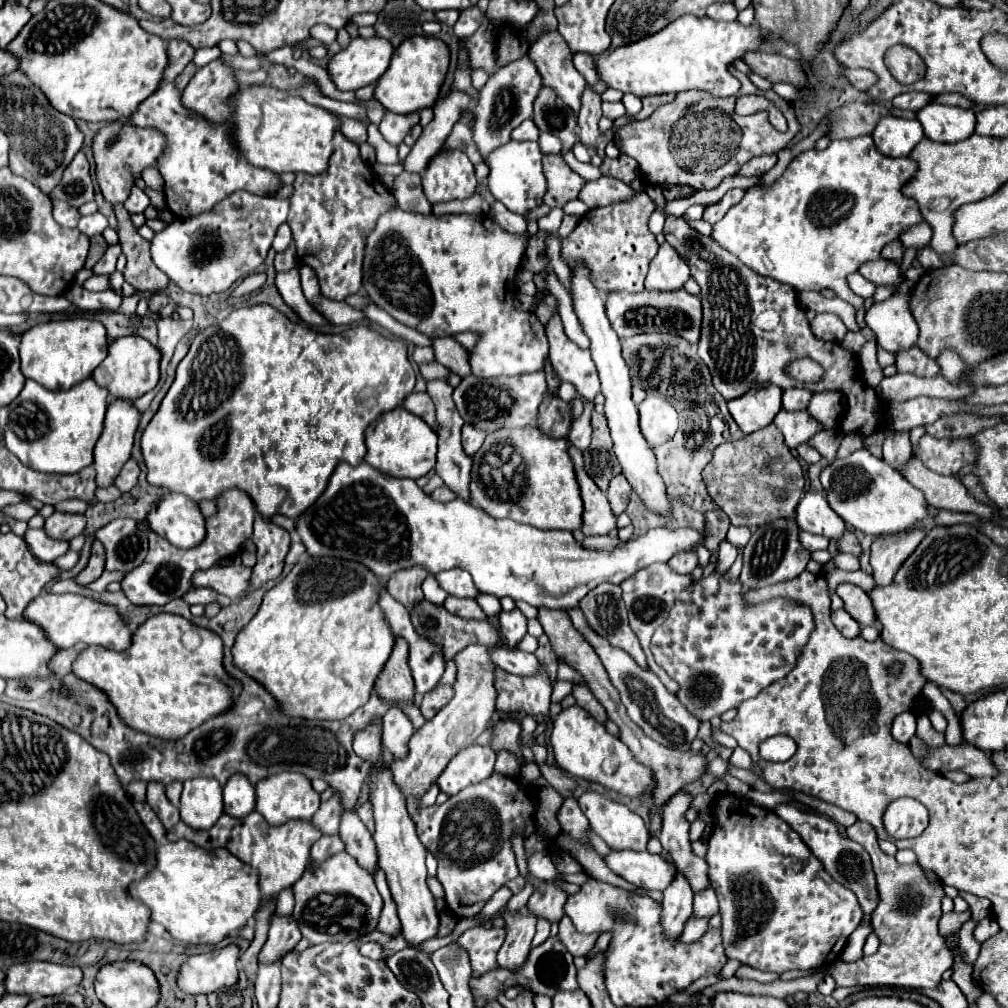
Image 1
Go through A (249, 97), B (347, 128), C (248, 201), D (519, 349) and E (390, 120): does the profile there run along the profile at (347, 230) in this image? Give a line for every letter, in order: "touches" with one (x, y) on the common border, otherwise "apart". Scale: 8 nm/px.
A: touches (328, 161)
B: touches (348, 139)
C: touches (288, 211)
D: touches (364, 243)
E: apart

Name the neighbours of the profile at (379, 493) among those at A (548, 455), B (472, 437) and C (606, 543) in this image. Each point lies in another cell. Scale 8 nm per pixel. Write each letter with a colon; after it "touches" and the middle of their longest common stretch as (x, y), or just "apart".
A: touches (518, 521)
B: apart
C: touches (599, 550)

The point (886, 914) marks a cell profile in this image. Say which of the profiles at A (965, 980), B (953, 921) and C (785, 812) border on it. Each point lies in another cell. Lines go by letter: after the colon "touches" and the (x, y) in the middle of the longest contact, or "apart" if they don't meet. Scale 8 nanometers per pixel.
A: touches (950, 951)
B: touches (938, 926)
C: touches (872, 868)

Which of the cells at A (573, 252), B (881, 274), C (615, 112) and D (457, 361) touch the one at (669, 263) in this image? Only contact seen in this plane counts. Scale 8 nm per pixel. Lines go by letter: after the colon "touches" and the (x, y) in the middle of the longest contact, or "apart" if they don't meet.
A: touches (648, 267)
B: apart
C: apart
D: apart

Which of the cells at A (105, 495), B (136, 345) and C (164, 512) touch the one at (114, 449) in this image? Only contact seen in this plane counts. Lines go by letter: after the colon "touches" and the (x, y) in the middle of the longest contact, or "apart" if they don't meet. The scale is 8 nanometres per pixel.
A: touches (104, 487)
B: touches (122, 398)
C: apart

